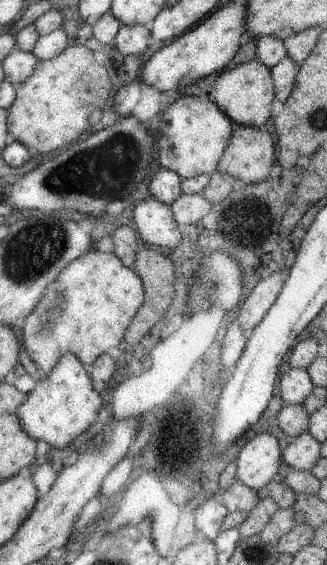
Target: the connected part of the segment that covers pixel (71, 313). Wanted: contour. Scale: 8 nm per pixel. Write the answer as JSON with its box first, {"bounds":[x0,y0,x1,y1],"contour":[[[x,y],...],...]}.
{"bounds":[20,250,143,375],"contour":[[[87,250],[61,271],[55,283],[49,285],[45,299],[25,315],[20,327],[21,343],[29,359],[45,375],[67,352],[75,355],[86,367],[121,341],[143,298],[141,280],[113,252]]]}

